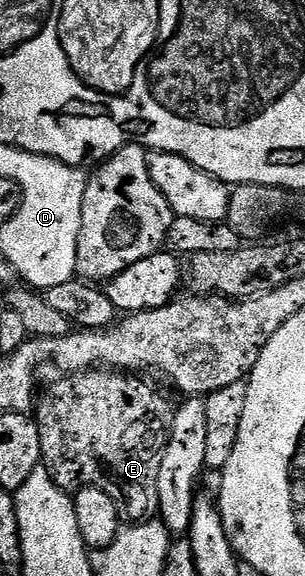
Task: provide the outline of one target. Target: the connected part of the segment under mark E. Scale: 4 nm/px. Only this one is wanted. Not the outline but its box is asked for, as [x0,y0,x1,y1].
[37,371,176,522]

